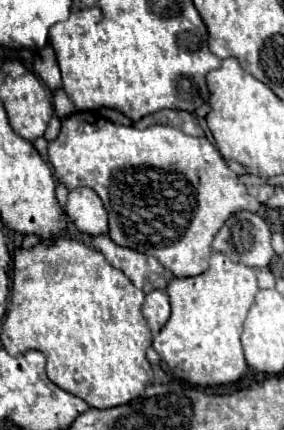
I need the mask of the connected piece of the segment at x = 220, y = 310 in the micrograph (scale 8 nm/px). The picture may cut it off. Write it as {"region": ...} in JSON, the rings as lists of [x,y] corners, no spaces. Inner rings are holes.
{"region":[[[212,251],[210,267],[196,277],[174,277],[166,293],[170,295],[172,315],[154,337],[154,349],[168,363],[174,377],[198,387],[234,383],[246,371],[240,333],[244,317],[258,293],[256,269],[234,263],[228,255]]]}

